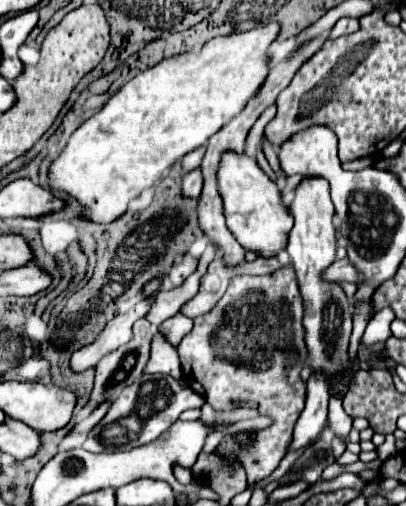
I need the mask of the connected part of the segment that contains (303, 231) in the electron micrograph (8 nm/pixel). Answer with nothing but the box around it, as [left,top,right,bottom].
[286,176,352,378]

